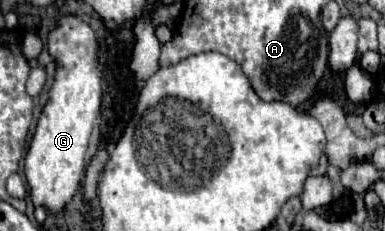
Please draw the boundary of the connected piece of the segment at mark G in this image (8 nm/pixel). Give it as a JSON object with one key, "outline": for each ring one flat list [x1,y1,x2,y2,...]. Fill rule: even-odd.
{"outline":[[62,16,54,30,48,34,48,54,56,62,56,72,54,72,54,82,48,92,48,102,42,108,42,114,38,118,38,126,34,132,34,138,30,142,26,160,24,160,24,172,26,180,30,186,30,196,34,204,42,204,48,212,60,212,74,196,76,188,80,186,82,174,84,174,84,154,100,112,100,102,102,102,102,88,100,88,100,76,96,68,96,34,94,30,80,20,78,16]]}

